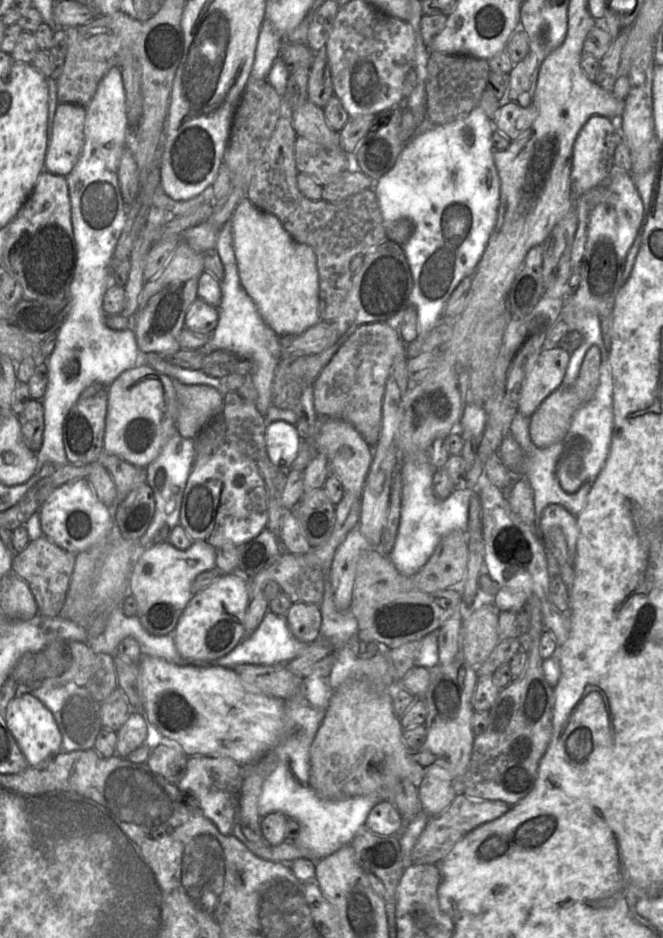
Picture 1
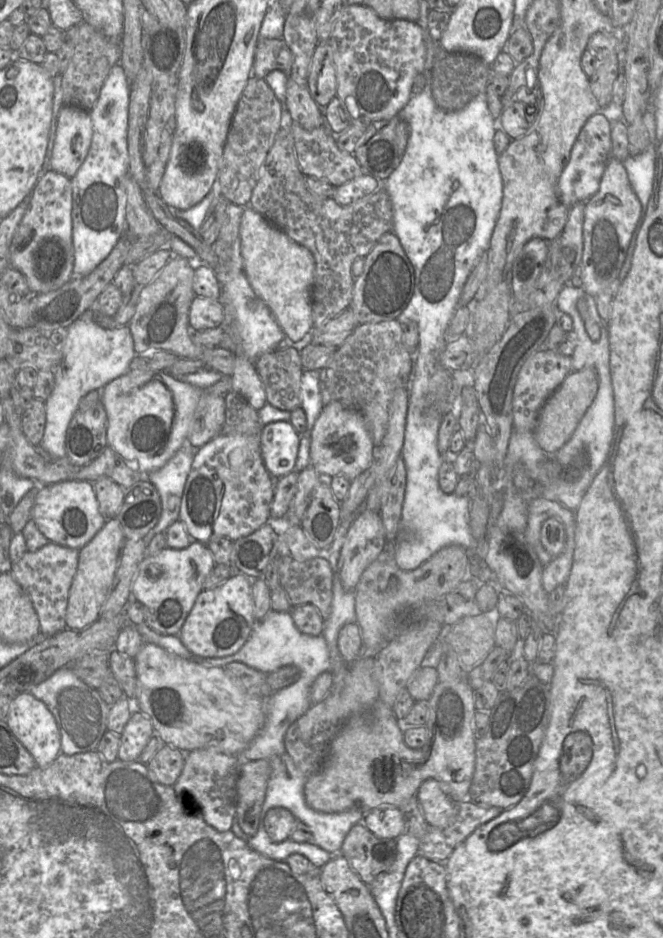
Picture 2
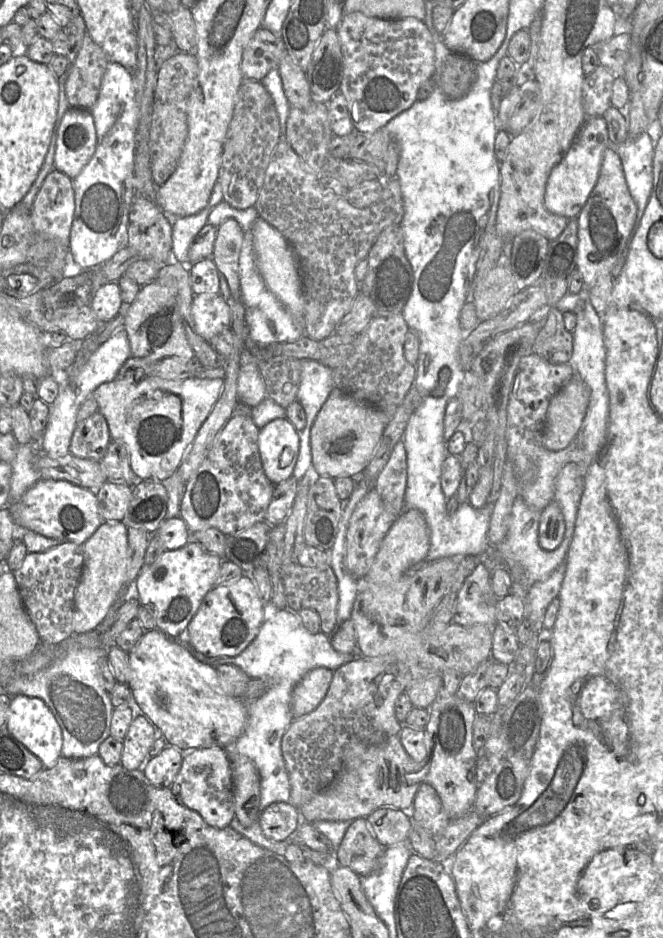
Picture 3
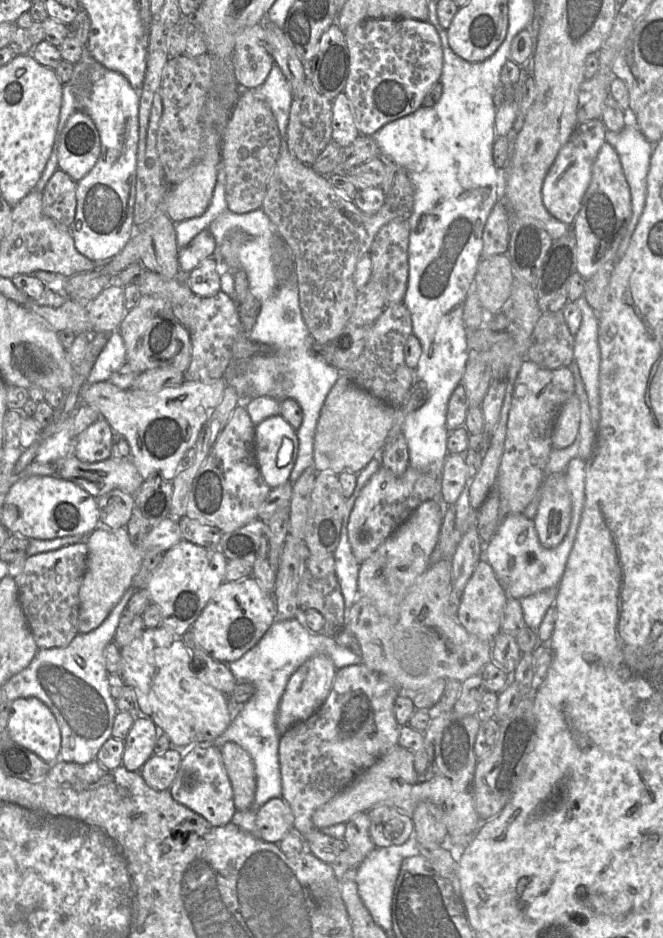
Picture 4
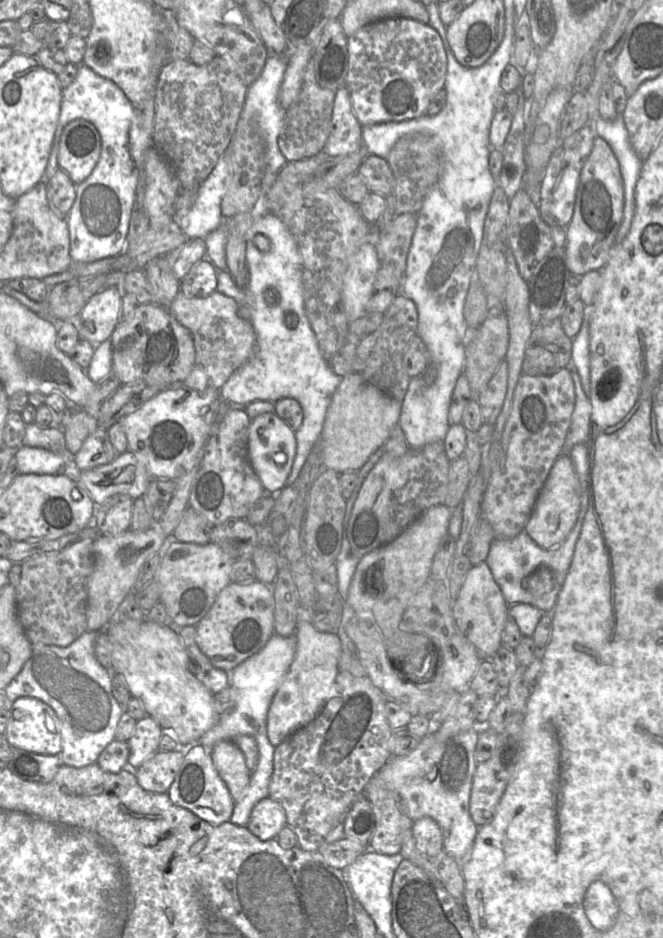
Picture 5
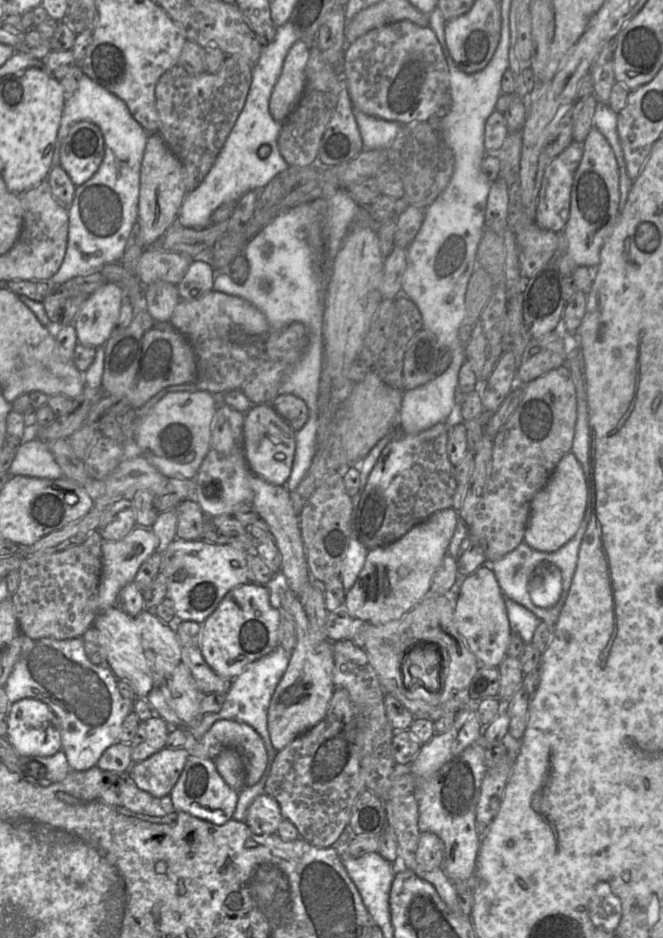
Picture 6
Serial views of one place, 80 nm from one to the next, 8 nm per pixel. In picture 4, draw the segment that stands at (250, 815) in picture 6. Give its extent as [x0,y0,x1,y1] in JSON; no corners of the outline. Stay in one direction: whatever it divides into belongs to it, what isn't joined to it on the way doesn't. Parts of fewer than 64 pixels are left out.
[256,798,294,843]

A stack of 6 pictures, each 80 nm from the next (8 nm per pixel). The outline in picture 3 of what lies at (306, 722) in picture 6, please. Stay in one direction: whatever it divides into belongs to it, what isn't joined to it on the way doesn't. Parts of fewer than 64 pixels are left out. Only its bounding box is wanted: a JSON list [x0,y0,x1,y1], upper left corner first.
[291,667,333,719]

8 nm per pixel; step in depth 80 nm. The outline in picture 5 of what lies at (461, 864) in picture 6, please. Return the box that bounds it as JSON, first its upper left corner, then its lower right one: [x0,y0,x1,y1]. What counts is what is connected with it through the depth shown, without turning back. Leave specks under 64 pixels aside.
[369,726,480,862]

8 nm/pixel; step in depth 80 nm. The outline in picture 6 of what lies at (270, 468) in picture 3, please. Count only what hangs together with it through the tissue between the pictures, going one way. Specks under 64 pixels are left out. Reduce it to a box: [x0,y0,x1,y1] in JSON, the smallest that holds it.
[243,404,296,485]

